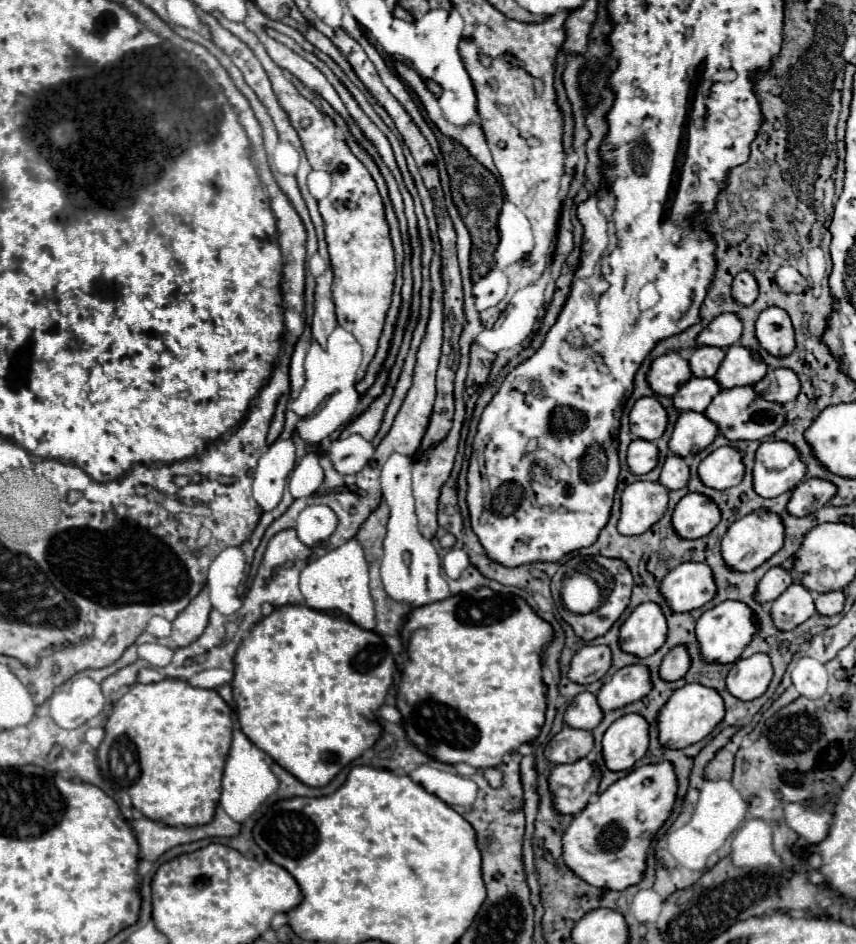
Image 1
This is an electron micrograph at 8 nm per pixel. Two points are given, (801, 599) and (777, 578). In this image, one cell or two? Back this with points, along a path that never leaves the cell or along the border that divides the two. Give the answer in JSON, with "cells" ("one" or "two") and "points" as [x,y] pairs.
{"cells":"two","points":[[769,604],[775,601],[775,599],[778,599],[794,583]]}

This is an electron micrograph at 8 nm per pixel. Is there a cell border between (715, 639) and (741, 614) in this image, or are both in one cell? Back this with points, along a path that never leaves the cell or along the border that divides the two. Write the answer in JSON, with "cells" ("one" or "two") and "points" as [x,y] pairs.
{"cells":"one","points":[[723,637]]}

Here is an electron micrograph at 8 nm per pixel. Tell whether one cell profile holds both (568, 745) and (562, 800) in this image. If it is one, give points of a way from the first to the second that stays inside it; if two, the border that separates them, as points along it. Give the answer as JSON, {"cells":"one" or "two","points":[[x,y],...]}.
{"cells":"two","points":[[555,765],[576,763],[581,759],[588,758]]}

